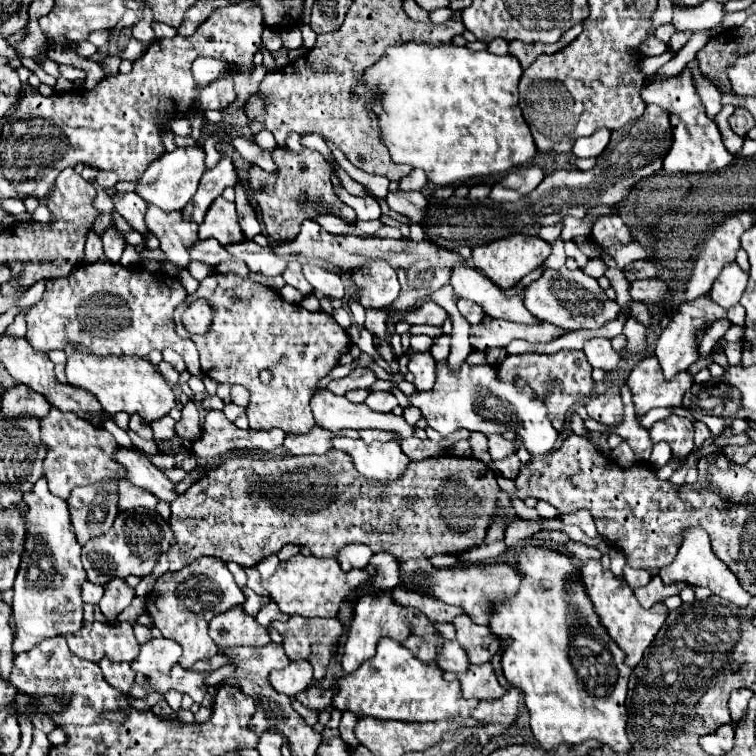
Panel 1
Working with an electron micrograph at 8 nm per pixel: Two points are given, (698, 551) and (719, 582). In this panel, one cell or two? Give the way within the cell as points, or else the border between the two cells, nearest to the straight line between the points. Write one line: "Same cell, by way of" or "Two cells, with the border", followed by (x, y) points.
Same cell, by way of (709, 565)

